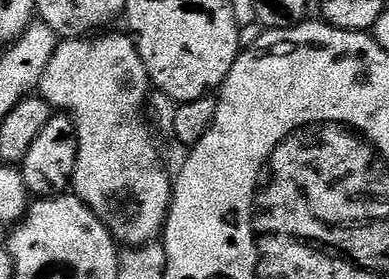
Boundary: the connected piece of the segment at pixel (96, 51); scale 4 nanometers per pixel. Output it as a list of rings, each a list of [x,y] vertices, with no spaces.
[[[109,31],[107,34],[93,34],[78,40],[61,39],[54,50],[54,58],[50,58],[50,66],[46,66],[46,70],[42,74],[42,82],[38,92],[42,99],[51,104],[57,113],[70,117],[76,127],[78,162],[72,175],[71,191],[98,217],[102,222],[102,226],[106,226],[106,230],[110,230],[110,234],[116,240],[117,245],[127,246],[128,248],[141,248],[144,245],[153,243],[163,233],[164,224],[170,218],[174,180],[171,175],[167,176],[164,173],[164,164],[160,161],[160,148],[156,145],[155,134],[152,133],[153,125],[151,123],[148,125],[144,121],[144,110],[146,114],[146,105],[150,100],[150,81],[146,66],[136,49],[136,42],[131,35],[123,34],[124,36],[119,36],[118,33],[111,32]]]

